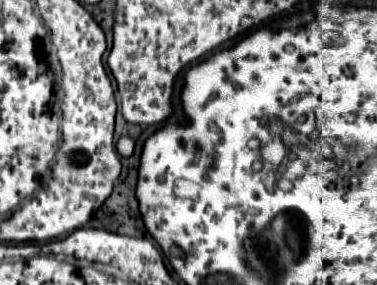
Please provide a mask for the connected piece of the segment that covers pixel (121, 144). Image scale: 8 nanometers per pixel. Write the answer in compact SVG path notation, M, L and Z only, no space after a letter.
M124 133L124 135L118 139L116 147L118 147L118 153L120 153L122 157L130 157L130 155L132 155L132 151L134 151L134 139L132 139L130 135L126 135L126 133Z

